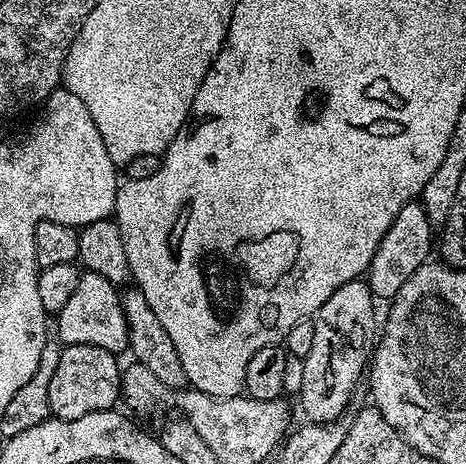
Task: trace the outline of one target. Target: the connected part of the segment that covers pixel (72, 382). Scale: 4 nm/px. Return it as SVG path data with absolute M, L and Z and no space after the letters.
M65 345L62 346L59 365L51 377L51 393L49 394L49 413L54 419L78 419L87 417L87 413L111 411L118 406L122 398L121 376L122 364L117 364L118 356L107 349L99 349L99 345Z

